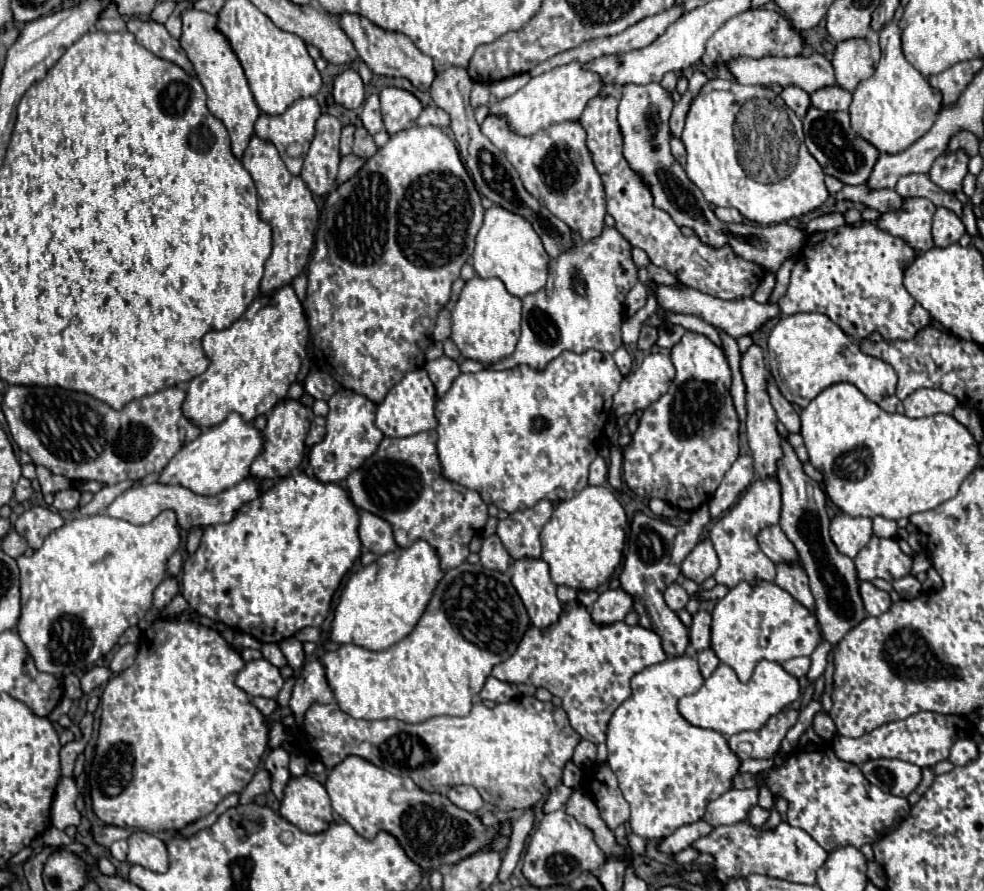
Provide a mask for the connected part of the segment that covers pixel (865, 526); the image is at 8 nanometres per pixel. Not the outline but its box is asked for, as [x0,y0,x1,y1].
[831,514,871,558]

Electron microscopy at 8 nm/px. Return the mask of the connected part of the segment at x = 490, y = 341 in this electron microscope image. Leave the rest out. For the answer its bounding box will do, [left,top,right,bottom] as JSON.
[451,278,521,364]

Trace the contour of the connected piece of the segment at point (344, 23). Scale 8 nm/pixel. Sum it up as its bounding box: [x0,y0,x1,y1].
[339,14,439,92]

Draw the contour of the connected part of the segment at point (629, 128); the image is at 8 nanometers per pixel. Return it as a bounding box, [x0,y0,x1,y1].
[619,84,805,272]

